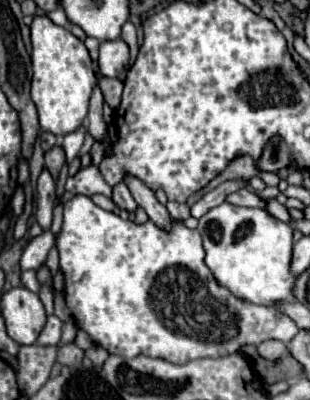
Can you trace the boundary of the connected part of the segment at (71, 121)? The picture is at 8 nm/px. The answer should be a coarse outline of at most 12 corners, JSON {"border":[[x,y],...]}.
{"border":[[32,22],[40,128],[74,132],[98,84],[86,46]]}

